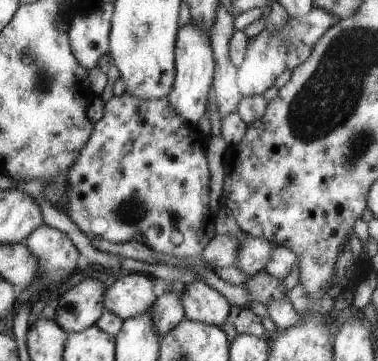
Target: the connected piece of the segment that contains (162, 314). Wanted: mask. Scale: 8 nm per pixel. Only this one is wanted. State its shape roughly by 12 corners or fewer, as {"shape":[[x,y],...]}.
{"shape":[[181,297],[157,298],[151,322],[160,337],[185,319]]}

